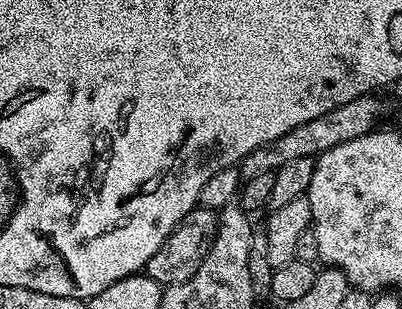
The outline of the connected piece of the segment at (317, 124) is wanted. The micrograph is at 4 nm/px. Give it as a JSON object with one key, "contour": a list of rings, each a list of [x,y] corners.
{"contour":[[[369,95],[350,99],[350,103],[342,103],[342,107],[334,107],[334,111],[326,111],[326,115],[318,115],[318,119],[310,119],[310,123],[302,123],[302,127],[294,127],[294,131],[286,131],[277,141],[258,147],[250,155],[246,155],[238,168],[241,178],[247,179],[263,173],[275,173],[286,163],[294,159],[317,158],[330,147],[338,147],[338,143],[346,143],[350,139],[358,139],[362,135],[373,132],[377,126],[376,116],[383,111],[384,105],[379,96]]]}

